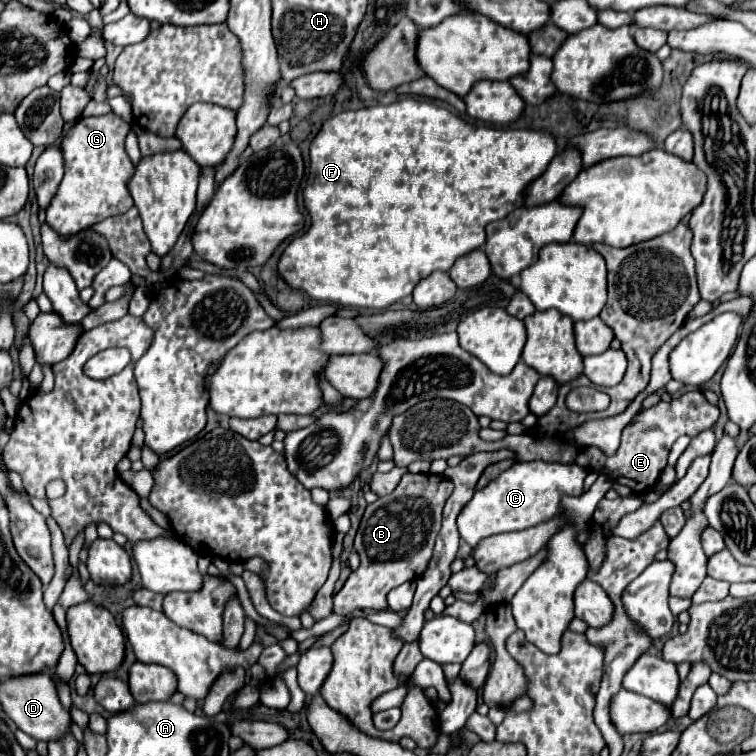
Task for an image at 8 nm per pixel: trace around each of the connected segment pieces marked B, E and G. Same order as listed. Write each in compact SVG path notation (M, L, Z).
M405 473L393 493L379 497L375 503L367 505L359 531L355 535L355 551L361 557L361 565L357 571L349 575L343 589L333 595L335 613L347 615L347 613L365 611L365 609L383 611L387 609L387 593L391 589L395 589L397 585L405 581L415 581L417 577L421 577L421 569L425 569L425 563L429 563L429 557L433 555L433 541L441 529L441 511L451 493L453 493L453 483L443 475Z
M687 391L675 397L671 403L661 401L655 407L641 409L623 429L621 445L613 457L607 457L599 447L589 445L579 449L575 463L587 471L595 471L599 475L617 481L619 485L629 487L633 493L645 493L657 485L659 475L667 465L667 455L675 439L683 433L701 433L701 429L713 427L717 419L719 419L717 405L711 405L701 391Z
M115 113L99 117L81 117L61 139L61 155L65 165L63 181L59 183L49 207L47 223L61 235L77 233L89 225L133 207L129 195L129 179L135 173L131 159L125 153L125 137L131 125Z

